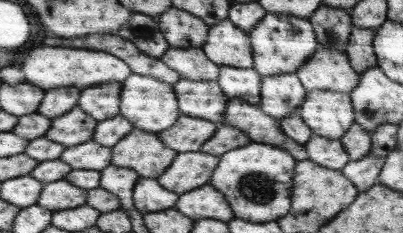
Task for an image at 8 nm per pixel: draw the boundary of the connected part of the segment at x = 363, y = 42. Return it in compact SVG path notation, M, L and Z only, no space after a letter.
M354 27L350 34L346 54L350 66L361 74L364 70L377 66L377 58L373 49L373 38L376 30Z

